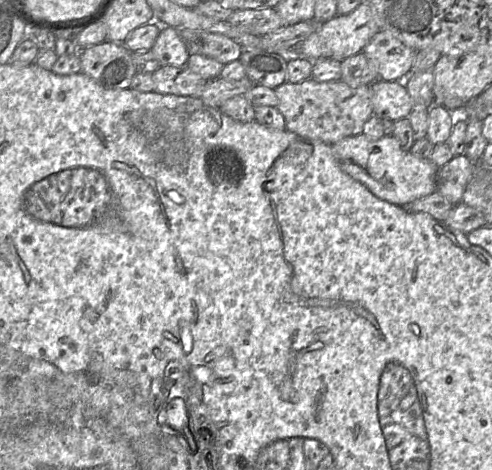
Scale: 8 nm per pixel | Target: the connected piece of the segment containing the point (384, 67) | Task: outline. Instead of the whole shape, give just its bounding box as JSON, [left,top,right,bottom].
[361,31,417,81]

